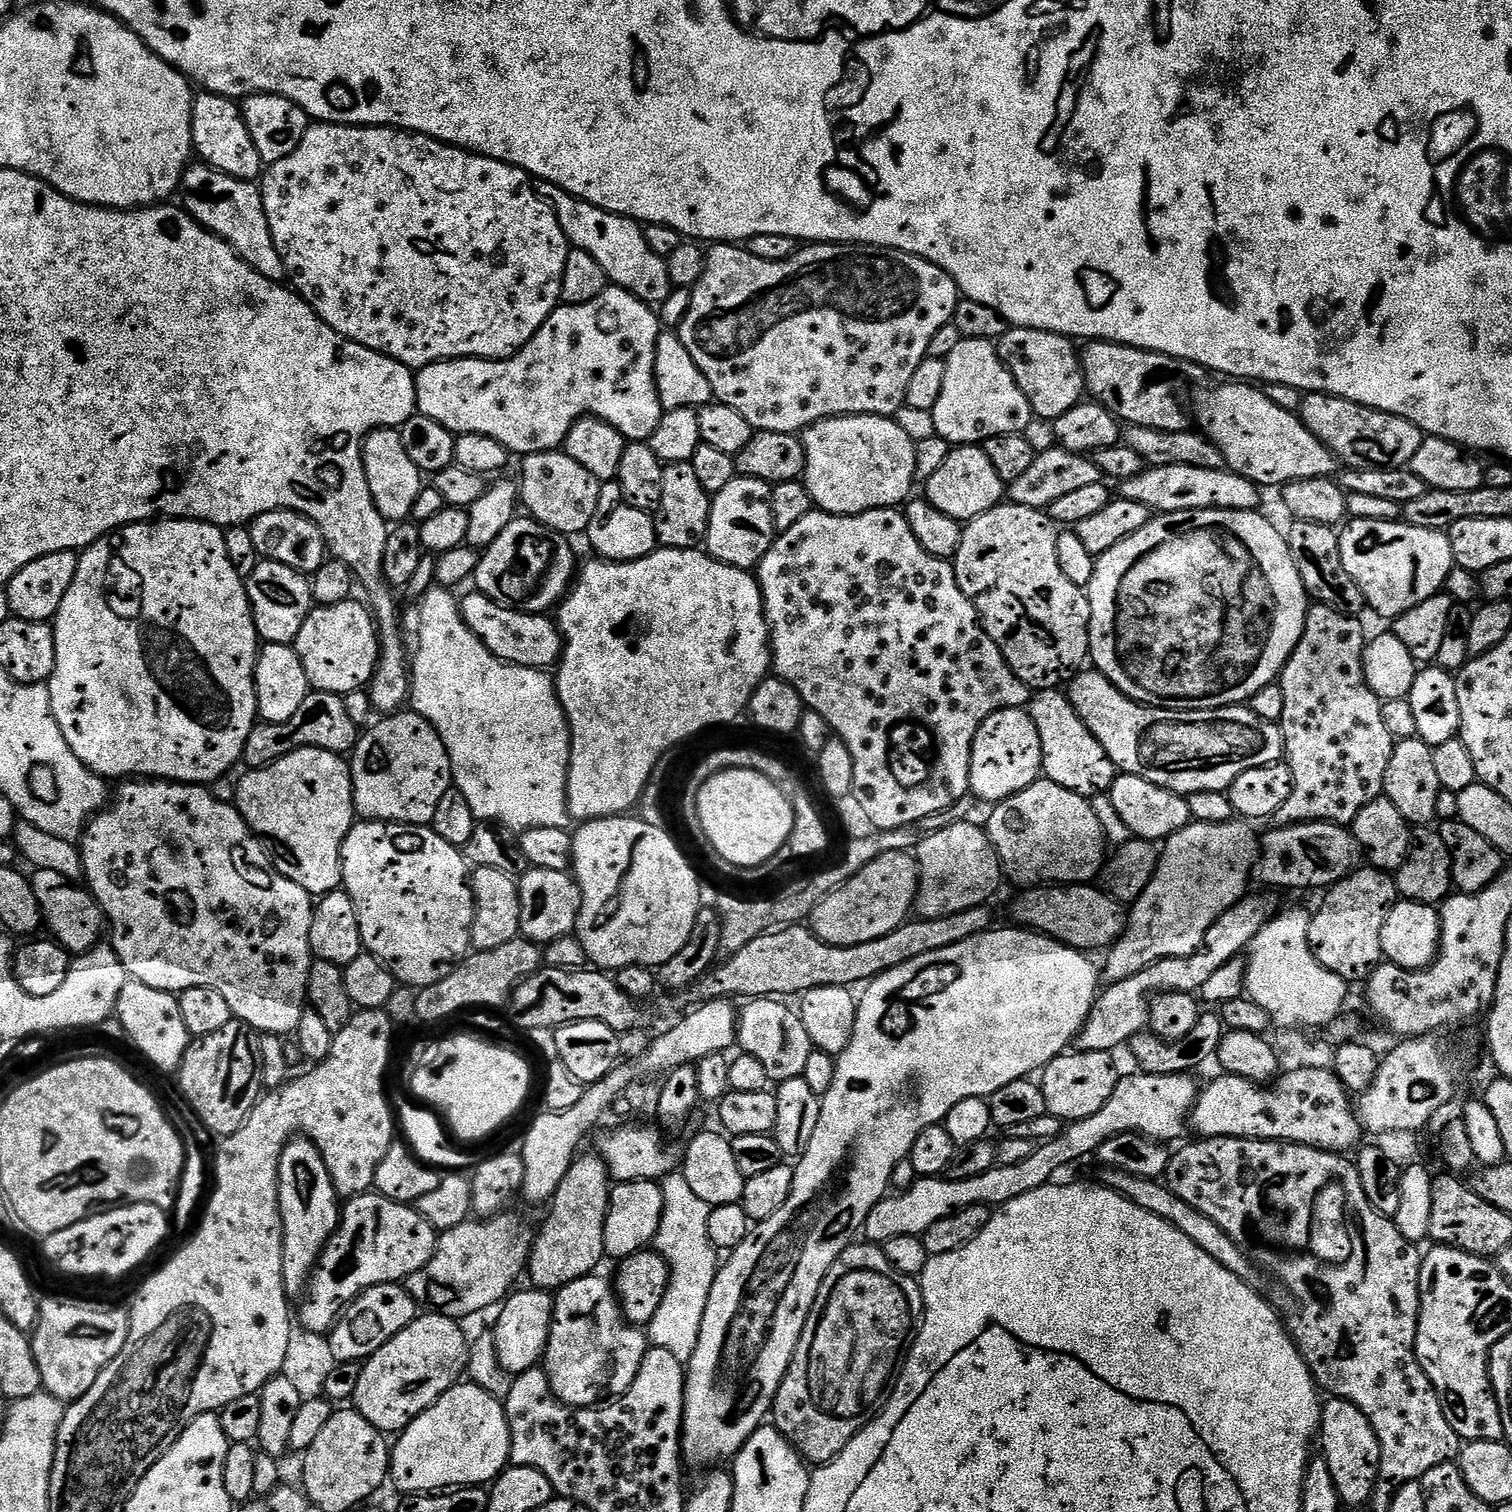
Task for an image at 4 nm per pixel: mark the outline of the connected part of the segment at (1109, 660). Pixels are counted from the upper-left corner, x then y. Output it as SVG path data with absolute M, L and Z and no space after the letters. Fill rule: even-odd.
M1217 508L1156 514L1153 515L1146 526L1142 526L1142 530L1138 530L1138 534L1130 534L1130 538L1118 542L1118 546L1106 550L1106 554L1099 556L1096 560L1096 569L1092 575L1092 581L1088 583L1086 589L1088 601L1090 602L1090 614L1092 615L1090 618L1090 642L1088 643L1088 650L1095 671L1101 672L1116 689L1122 694L1129 696L1132 700L1136 700L1140 704L1147 704L1150 708L1165 708L1166 710L1174 710L1175 712L1197 712L1203 708L1230 708L1240 706L1245 702L1251 701L1252 696L1258 694L1258 690L1262 690L1268 684L1273 683L1279 677L1280 673L1283 672L1286 662L1291 658L1292 652L1302 638L1304 627L1306 626L1306 618L1308 617L1308 609L1310 607L1310 597L1304 589L1302 578L1298 574L1298 566L1294 566L1294 558L1288 549L1285 533L1283 531L1279 532L1266 517L1260 515L1261 513L1259 511L1235 512L1234 510L1218 510Z

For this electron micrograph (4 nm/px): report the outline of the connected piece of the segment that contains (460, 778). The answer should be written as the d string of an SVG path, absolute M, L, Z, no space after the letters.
M433 586L424 596L419 597L418 604L420 625L416 628L416 652L414 648L414 655L410 660L410 708L430 721L442 738L452 763L454 786L466 797L466 802L470 802L470 810L474 810L477 821L501 824L517 834L529 832L532 828L568 828L568 763L572 753L572 731L568 728L568 719L556 693L555 679L539 668L527 668L499 660L474 634L474 630L466 626L460 613L460 601L452 596L449 589Z

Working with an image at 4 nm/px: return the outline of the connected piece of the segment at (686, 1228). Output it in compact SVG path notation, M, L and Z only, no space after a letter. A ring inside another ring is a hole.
M673 1170L663 1177L664 1209L662 1210L662 1222L658 1226L658 1234L654 1241L655 1251L664 1257L668 1264L668 1285L666 1294L662 1298L662 1306L658 1306L658 1314L646 1326L648 1343L653 1348L670 1350L678 1362L687 1365L690 1358L694 1358L694 1350L698 1350L698 1334L702 1334L702 1314L706 1314L706 1302L710 1302L710 1290L714 1286L714 1278L718 1271L718 1250L710 1242L708 1223L713 1205L702 1202L698 1194L686 1182L683 1171Z

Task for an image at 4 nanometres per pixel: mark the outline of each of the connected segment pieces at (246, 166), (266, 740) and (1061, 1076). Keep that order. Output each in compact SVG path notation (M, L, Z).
M201 91L192 101L192 147L203 163L216 168L222 174L230 174L239 180L259 181L264 160L246 130L241 105L231 96L219 96L213 92Z
M309 691L308 697L298 706L298 711L286 722L257 722L246 738L243 763L249 769L265 768L278 758L299 748L321 748L327 752L348 754L355 749L358 739L358 726L350 718L344 705L344 697L333 692Z
M1075 1050L1065 1051L1063 1054L1053 1058L1042 1070L1042 1077L1039 1081L1040 1089L1044 1091L1046 1106L1049 1116L1057 1116L1062 1122L1071 1122L1090 1118L1090 1114L1098 1114L1106 1102L1110 1102L1110 1094L1114 1094L1114 1086L1118 1079L1116 1064L1113 1053L1110 1052L1077 1052Z

